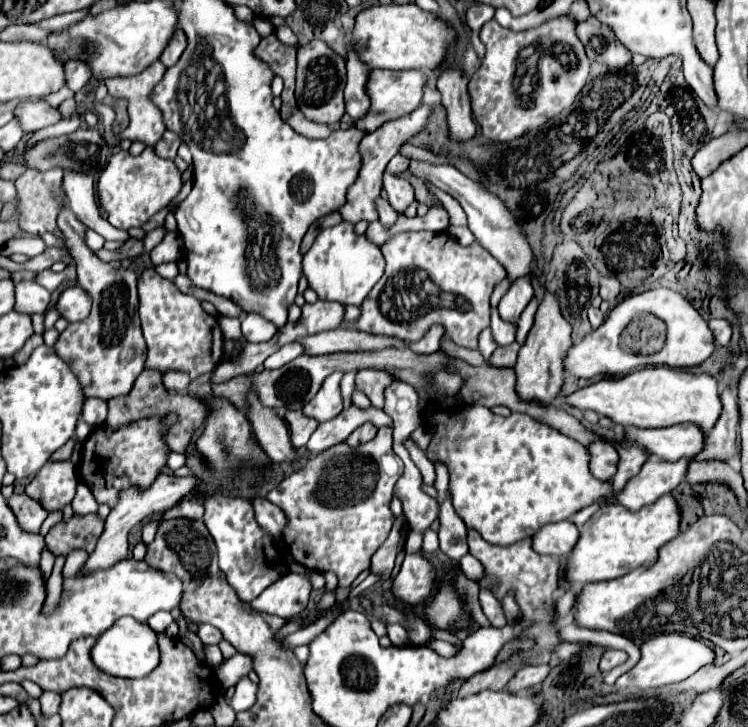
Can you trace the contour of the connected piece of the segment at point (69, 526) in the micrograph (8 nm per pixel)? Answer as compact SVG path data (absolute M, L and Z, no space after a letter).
M98 514L72 516L70 522L60 522L48 532L46 548L56 558L68 556L76 548L90 554L94 551L100 530L104 530L104 522L98 518Z

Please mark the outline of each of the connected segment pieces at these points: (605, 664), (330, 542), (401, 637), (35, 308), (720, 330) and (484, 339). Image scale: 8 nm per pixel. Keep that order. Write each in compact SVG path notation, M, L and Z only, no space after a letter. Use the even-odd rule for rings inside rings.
M606 648L602 658L600 658L600 670L602 672L610 672L612 668L624 664L628 660L628 654L622 652L622 650L612 650L612 648Z
M382 426L376 434L376 438L356 450L348 448L346 444L334 446L306 462L304 468L290 474L282 480L270 494L268 500L274 502L278 508L284 510L288 522L284 526L284 540L288 544L288 550L296 562L300 562L304 568L316 570L320 574L334 572L338 576L338 588L348 588L358 574L370 568L370 560L374 552L384 544L388 538L388 532L392 528L392 512L390 512L390 500L392 500L392 486L396 484L396 478L400 478L404 466L400 458L396 458L392 450L392 428ZM324 502L346 502L340 506L328 506Z
M388 624L388 638L392 640L392 646L398 646L398 648L410 644L408 634L400 624Z
M22 280L16 284L16 306L14 310L20 314L46 314L50 306L50 292L36 282Z
M708 320L708 326L710 326L710 330L714 332L714 336L716 336L716 340L724 346L728 346L728 342L730 342L730 336L732 336L732 326L726 322L726 320Z
M486 328L484 332L480 332L480 344L478 344L478 350L482 352L482 356L488 360L490 354L496 350L496 344L492 340L492 334L490 334L490 328Z

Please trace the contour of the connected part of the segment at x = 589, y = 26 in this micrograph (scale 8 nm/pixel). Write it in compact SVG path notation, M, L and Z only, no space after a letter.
M594 16L578 22L576 32L592 62L600 62L616 70L632 66L632 52L622 42L618 42L614 32Z

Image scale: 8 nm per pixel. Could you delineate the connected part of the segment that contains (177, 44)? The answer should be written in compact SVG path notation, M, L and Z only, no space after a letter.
M176 30L176 34L172 36L172 42L168 42L166 50L162 52L160 62L164 62L166 66L174 66L180 60L184 50L186 50L186 34L182 30Z

